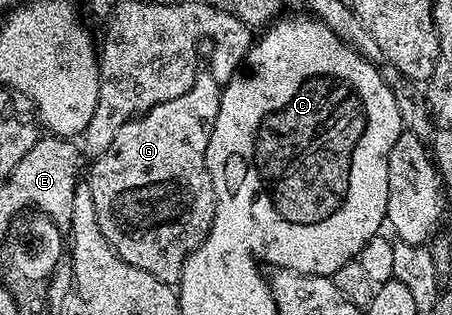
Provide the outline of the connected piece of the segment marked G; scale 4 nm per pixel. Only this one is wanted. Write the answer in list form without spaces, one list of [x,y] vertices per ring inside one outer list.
[[[201,71],[196,77],[194,86],[190,90],[186,90],[186,94],[178,94],[178,98],[170,98],[170,102],[162,102],[145,112],[144,115],[133,116],[130,122],[126,122],[122,126],[122,130],[118,130],[118,134],[114,134],[114,142],[110,142],[110,146],[106,146],[106,152],[91,161],[92,169],[89,170],[88,176],[86,172],[86,183],[90,186],[90,195],[94,198],[94,211],[98,214],[98,226],[102,226],[102,234],[106,234],[106,242],[110,242],[113,250],[123,260],[130,262],[130,266],[138,266],[138,270],[146,270],[146,274],[154,274],[154,278],[173,286],[179,285],[182,266],[186,262],[186,258],[195,248],[199,248],[204,243],[210,226],[214,222],[216,195],[206,166],[206,146],[210,146],[210,134],[214,130],[214,122],[218,118],[221,91],[222,85],[212,77],[211,71]]]

